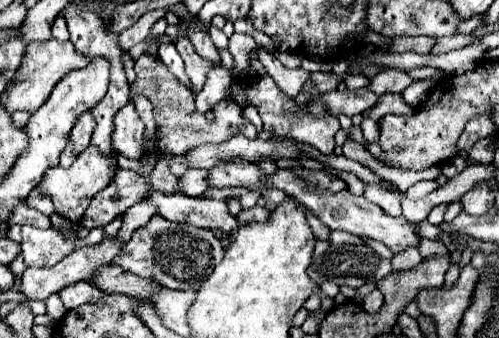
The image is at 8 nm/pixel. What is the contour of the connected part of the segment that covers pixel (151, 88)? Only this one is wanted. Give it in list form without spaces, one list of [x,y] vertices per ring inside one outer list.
[[[143,53],[135,61],[135,73],[137,73],[137,81],[131,85],[131,97],[135,93],[141,93],[153,103],[153,113],[155,113],[155,121],[157,121],[157,129],[159,129],[157,145],[163,153],[185,155],[189,149],[193,149],[197,145],[225,143],[231,137],[241,133],[243,115],[241,115],[241,107],[235,101],[231,101],[231,99],[219,101],[217,119],[213,123],[209,123],[203,113],[195,111],[193,93],[185,85],[181,85],[181,81],[177,81],[177,77],[173,77],[173,73],[169,73],[169,69],[165,69],[163,61],[157,55]]]

